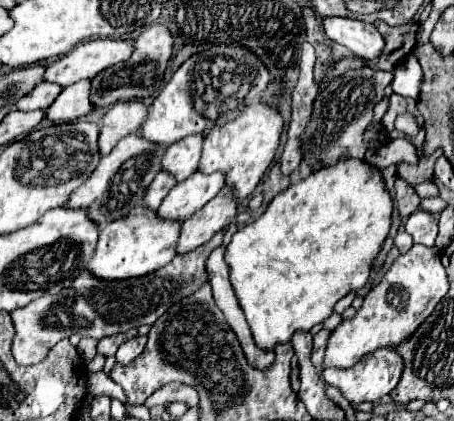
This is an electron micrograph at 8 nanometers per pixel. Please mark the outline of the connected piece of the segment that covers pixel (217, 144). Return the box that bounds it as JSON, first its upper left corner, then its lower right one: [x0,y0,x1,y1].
[199,101,283,199]

